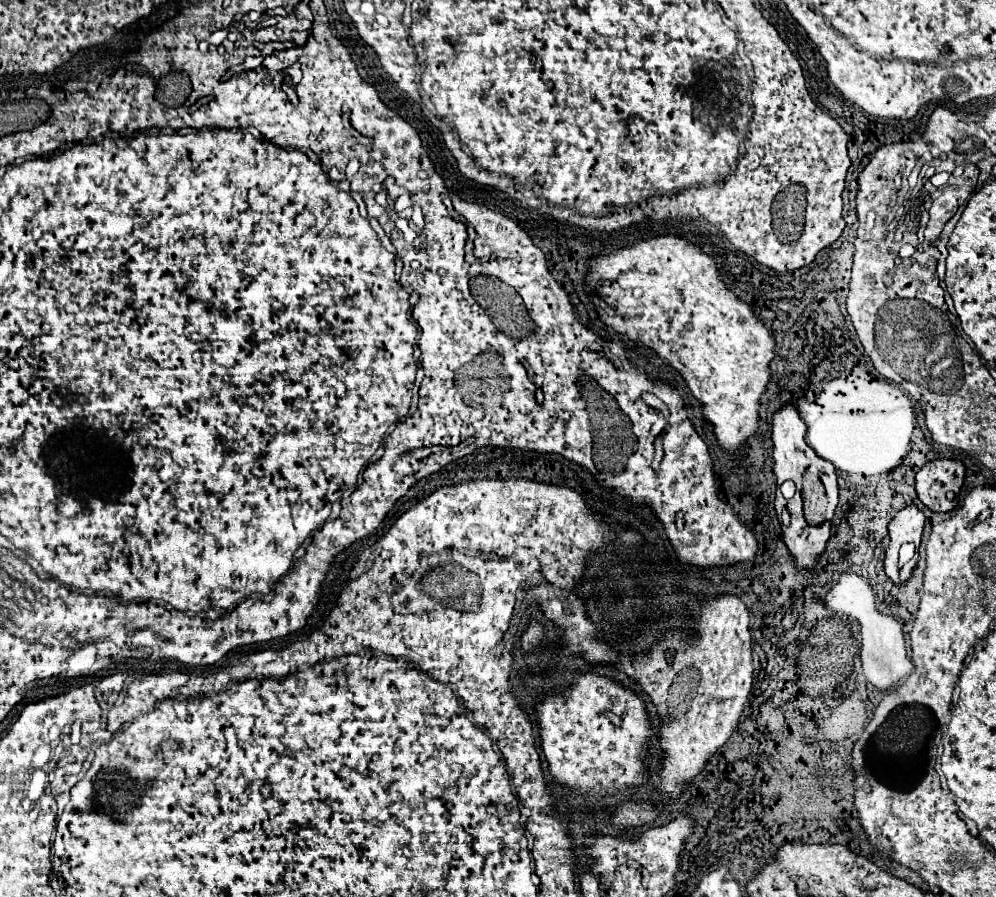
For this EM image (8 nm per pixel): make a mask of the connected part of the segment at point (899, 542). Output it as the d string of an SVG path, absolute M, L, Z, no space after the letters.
M905 506L889 522L889 548L885 552L885 572L893 582L905 582L918 560L925 514L915 506Z

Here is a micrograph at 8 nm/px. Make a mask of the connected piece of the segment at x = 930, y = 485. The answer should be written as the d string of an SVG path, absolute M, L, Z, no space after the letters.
M941 458L925 464L917 474L917 496L933 512L947 512L955 508L955 496L961 490L965 466L961 460Z

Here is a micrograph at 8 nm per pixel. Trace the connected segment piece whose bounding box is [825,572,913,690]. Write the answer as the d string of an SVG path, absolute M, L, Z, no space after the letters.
M843 572L837 578L837 584L831 586L831 590L825 594L825 606L831 612L847 614L859 620L863 630L863 646L861 646L861 668L865 678L879 690L889 690L903 678L907 678L913 672L913 664L907 658L905 652L905 638L901 632L901 624L891 618L883 616L875 608L875 594L867 578L855 572Z

